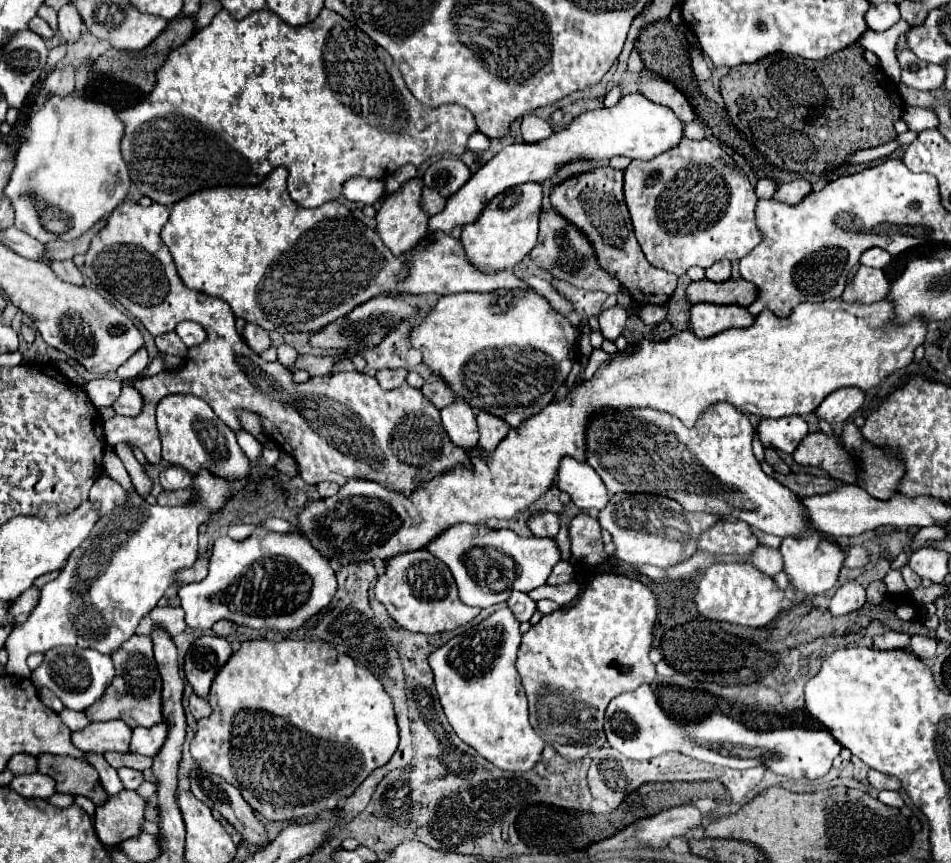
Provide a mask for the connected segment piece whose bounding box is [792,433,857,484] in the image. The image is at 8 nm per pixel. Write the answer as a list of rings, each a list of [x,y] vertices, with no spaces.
[[[824,433],[806,435],[792,457],[798,465],[820,467],[842,483],[856,484],[857,482],[856,466],[848,451],[844,451],[832,437]]]

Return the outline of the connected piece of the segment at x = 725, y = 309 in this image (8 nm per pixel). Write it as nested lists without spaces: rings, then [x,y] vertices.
[[[694,303],[690,307],[690,325],[696,337],[712,337],[720,331],[732,327],[748,327],[754,323],[754,317],[746,307],[736,305],[710,305]]]

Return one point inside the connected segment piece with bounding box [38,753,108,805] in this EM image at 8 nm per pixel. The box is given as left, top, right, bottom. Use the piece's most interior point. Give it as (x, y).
(75, 776)

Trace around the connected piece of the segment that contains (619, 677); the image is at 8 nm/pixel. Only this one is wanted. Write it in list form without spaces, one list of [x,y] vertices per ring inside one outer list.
[[[605,573],[594,577],[592,583],[584,589],[584,593],[578,597],[578,601],[574,601],[570,607],[562,607],[562,609],[556,609],[556,611],[544,615],[538,625],[534,625],[528,633],[522,635],[522,645],[520,645],[520,651],[518,651],[516,669],[518,669],[518,673],[522,677],[522,685],[526,689],[526,697],[528,697],[528,705],[530,705],[530,723],[532,723],[534,731],[544,739],[544,743],[548,743],[548,745],[552,745],[556,749],[556,753],[560,753],[566,759],[580,759],[580,757],[588,755],[590,751],[600,749],[606,743],[606,735],[604,735],[604,713],[606,713],[608,703],[614,697],[618,697],[620,693],[624,693],[624,691],[632,691],[632,689],[636,689],[640,685],[644,685],[644,683],[652,683],[654,681],[656,669],[654,669],[654,663],[648,657],[648,651],[650,651],[652,639],[654,639],[652,633],[654,633],[656,613],[658,613],[656,599],[654,599],[652,591],[644,583],[634,581],[634,579],[628,579],[624,575]]]

